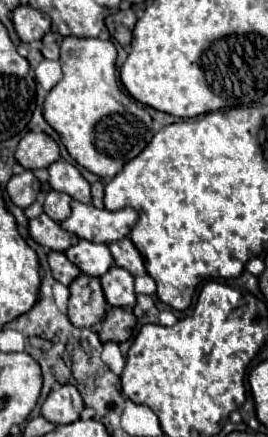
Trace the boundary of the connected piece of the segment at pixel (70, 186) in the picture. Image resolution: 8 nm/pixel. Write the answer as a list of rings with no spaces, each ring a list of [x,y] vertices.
[[[57,160],[49,168],[49,184],[57,192],[69,194],[73,200],[79,200],[83,204],[91,202],[91,192],[89,192],[89,182],[83,178],[83,174],[73,166],[71,162]]]

